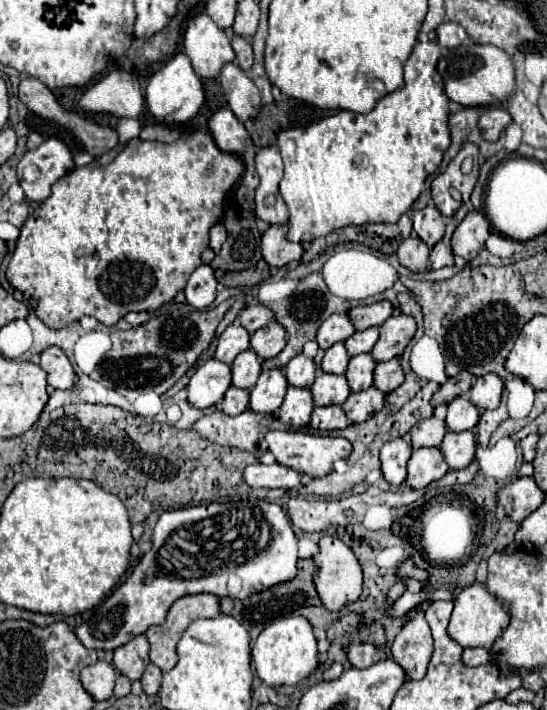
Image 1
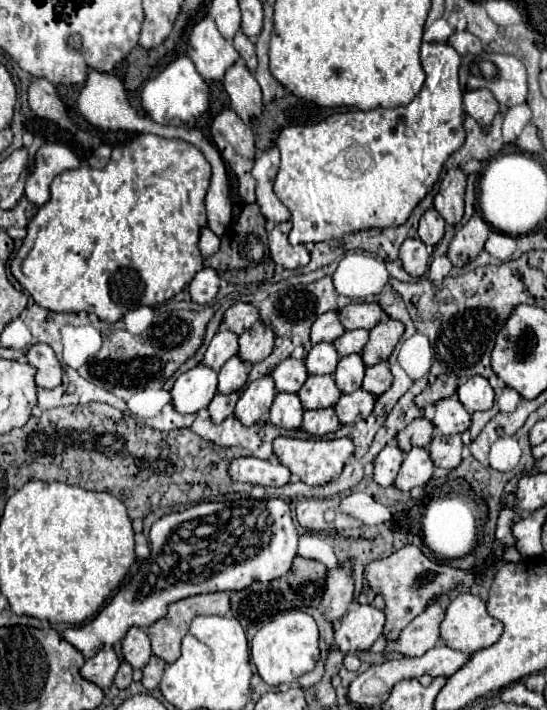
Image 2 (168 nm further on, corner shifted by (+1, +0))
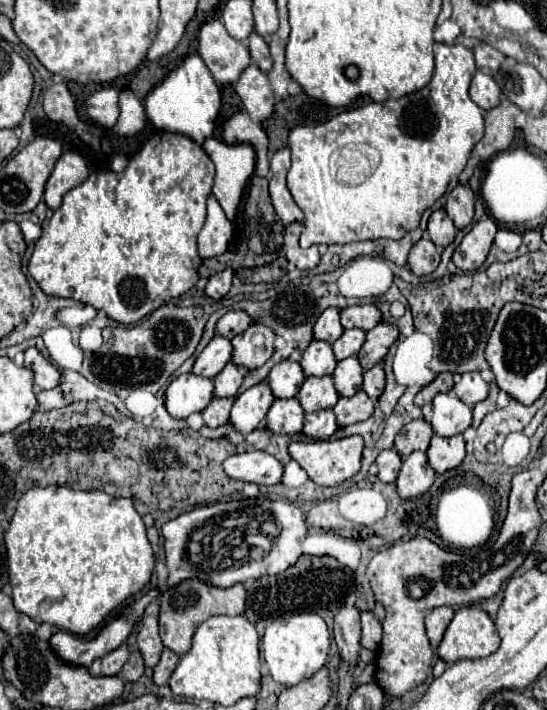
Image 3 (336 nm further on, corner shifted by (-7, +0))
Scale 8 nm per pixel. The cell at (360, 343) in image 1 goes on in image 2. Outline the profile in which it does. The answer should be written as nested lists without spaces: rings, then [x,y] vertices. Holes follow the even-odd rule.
[[[350,330],[350,332],[344,332],[340,338],[336,338],[332,346],[336,348],[338,356],[344,358],[348,354],[362,352],[366,342],[368,342],[368,330]]]

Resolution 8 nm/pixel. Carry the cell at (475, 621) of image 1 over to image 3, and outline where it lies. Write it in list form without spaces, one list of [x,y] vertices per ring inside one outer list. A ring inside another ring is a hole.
[[[462,606],[448,624],[444,640],[438,646],[438,654],[446,662],[456,662],[488,656],[496,652],[498,646],[500,636],[488,612],[478,606]]]

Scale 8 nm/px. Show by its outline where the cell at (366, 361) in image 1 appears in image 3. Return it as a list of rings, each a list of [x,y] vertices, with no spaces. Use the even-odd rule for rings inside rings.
[[[356,356],[340,360],[334,374],[334,384],[340,396],[352,396],[356,392],[362,390],[362,378],[364,378],[364,370],[360,366],[360,360]]]

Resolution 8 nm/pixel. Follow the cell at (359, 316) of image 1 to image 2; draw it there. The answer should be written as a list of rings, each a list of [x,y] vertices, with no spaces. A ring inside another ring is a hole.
[[[348,304],[338,312],[340,322],[346,330],[356,330],[356,328],[372,330],[380,322],[382,314],[384,312],[378,304]]]

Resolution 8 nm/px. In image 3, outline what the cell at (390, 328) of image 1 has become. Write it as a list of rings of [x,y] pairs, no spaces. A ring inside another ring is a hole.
[[[380,322],[372,330],[368,330],[366,342],[358,354],[362,368],[370,370],[378,362],[382,362],[390,350],[390,346],[398,340],[398,336],[400,336],[398,328],[394,324],[386,324],[386,322]]]

